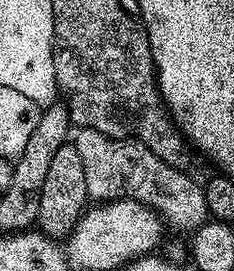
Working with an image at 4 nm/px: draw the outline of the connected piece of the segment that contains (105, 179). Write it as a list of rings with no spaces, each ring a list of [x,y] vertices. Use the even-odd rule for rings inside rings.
[[[79,128],[74,131],[73,145],[81,156],[81,164],[85,164],[85,188],[92,203],[128,198],[154,210],[170,229],[172,226],[175,230],[194,232],[208,221],[203,186],[195,183],[187,170],[165,164],[165,160],[161,160],[157,152],[149,152],[145,144],[134,138],[110,138],[96,130]]]

